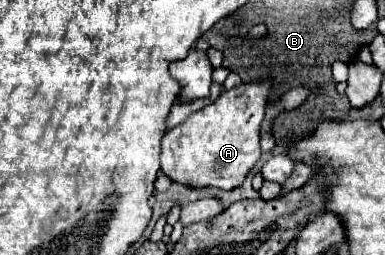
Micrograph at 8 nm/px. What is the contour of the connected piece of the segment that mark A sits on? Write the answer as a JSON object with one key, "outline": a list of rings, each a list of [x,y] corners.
{"outline":[[[269,77],[241,83],[229,91],[221,91],[217,101],[191,113],[187,123],[173,127],[161,141],[161,171],[171,181],[193,187],[239,187],[247,173],[261,157],[261,123],[265,119],[265,107],[273,81]]]}

